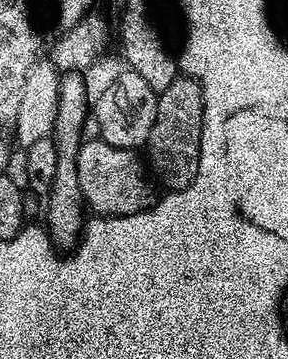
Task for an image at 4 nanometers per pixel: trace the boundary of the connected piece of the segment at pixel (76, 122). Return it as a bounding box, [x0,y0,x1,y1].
[46,72,89,248]

